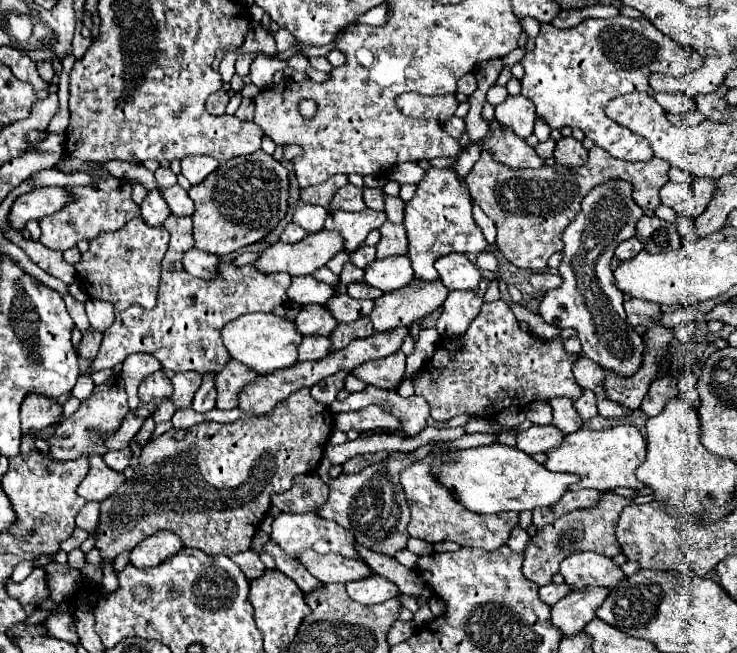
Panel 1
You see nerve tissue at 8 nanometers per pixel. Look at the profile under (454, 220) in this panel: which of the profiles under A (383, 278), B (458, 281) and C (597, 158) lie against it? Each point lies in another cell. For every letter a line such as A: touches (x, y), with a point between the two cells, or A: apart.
A: touches (411, 267)
B: touches (442, 257)
C: touches (468, 189)

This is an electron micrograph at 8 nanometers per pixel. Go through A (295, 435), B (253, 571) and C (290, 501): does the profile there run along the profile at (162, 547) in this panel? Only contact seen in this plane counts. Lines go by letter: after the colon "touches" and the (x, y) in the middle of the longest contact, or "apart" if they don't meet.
A: touches (158, 531)
B: apart
C: apart

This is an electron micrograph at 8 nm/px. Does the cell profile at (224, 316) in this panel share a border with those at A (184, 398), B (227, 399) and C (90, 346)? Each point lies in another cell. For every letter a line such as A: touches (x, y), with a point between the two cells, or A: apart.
A: touches (186, 371)
B: touches (224, 365)
C: touches (99, 346)

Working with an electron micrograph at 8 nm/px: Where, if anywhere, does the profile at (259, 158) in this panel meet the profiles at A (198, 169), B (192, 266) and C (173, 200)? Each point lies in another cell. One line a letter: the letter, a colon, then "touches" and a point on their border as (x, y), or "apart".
A: touches (207, 176)
B: touches (207, 252)
C: touches (193, 203)

